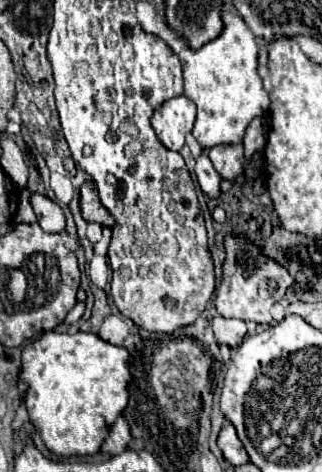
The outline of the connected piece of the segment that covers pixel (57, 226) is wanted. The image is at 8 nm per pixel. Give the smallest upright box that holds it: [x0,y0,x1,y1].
[29,193,65,233]

